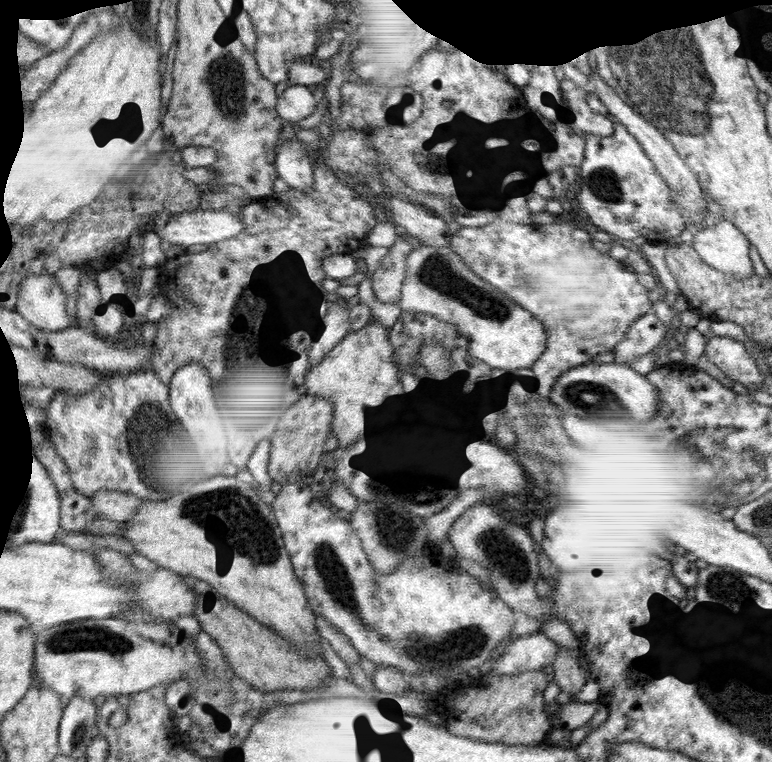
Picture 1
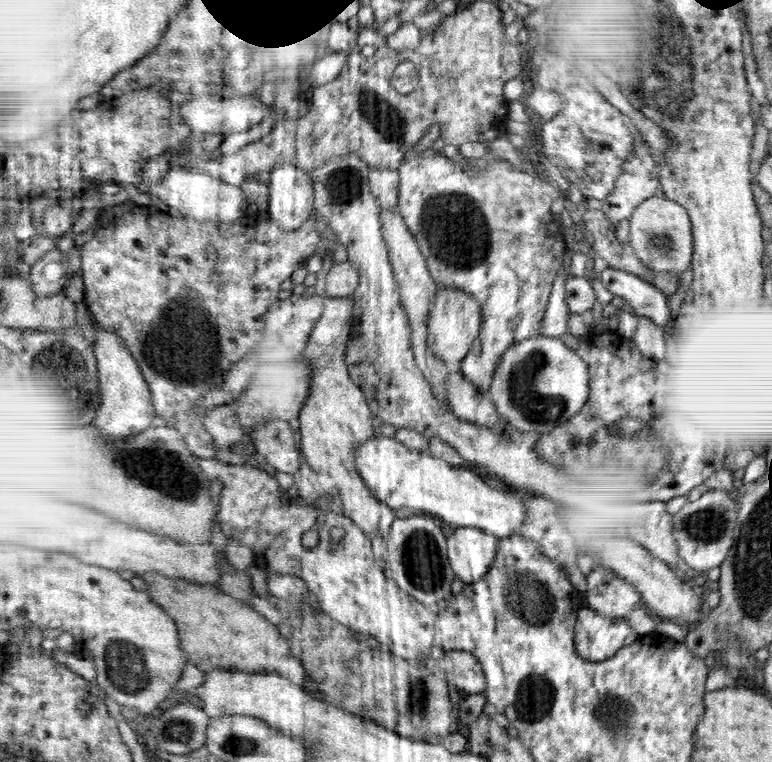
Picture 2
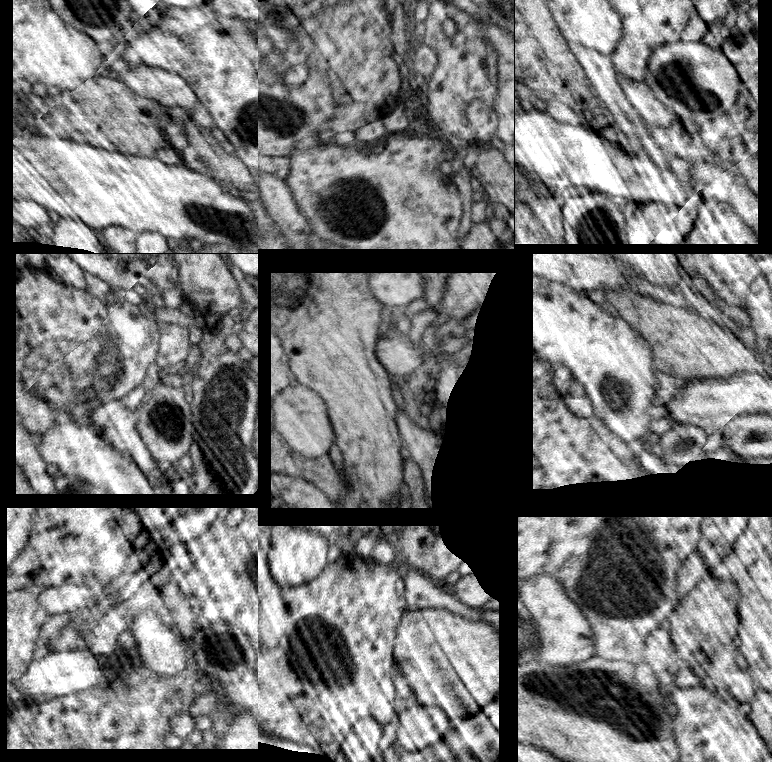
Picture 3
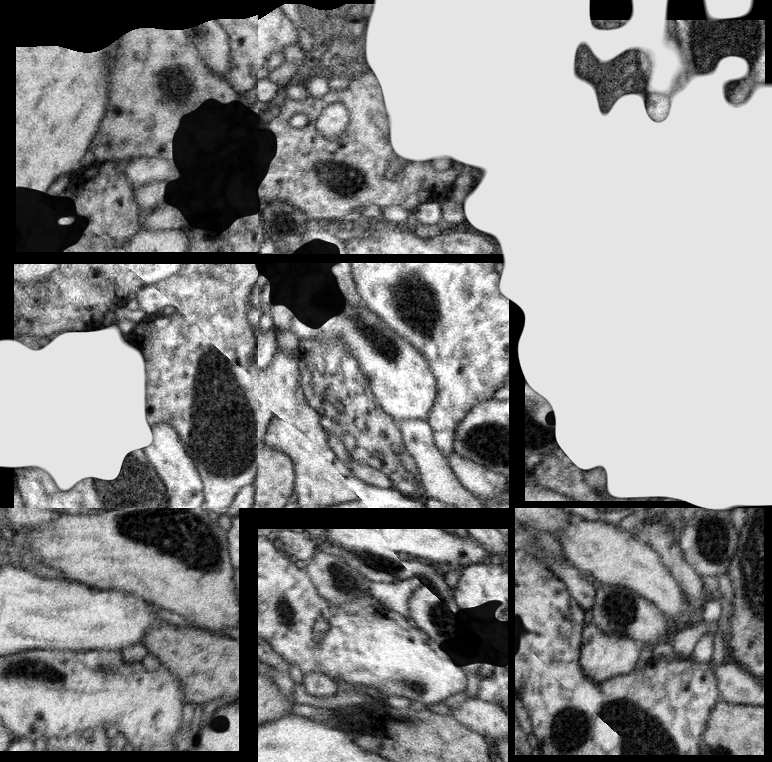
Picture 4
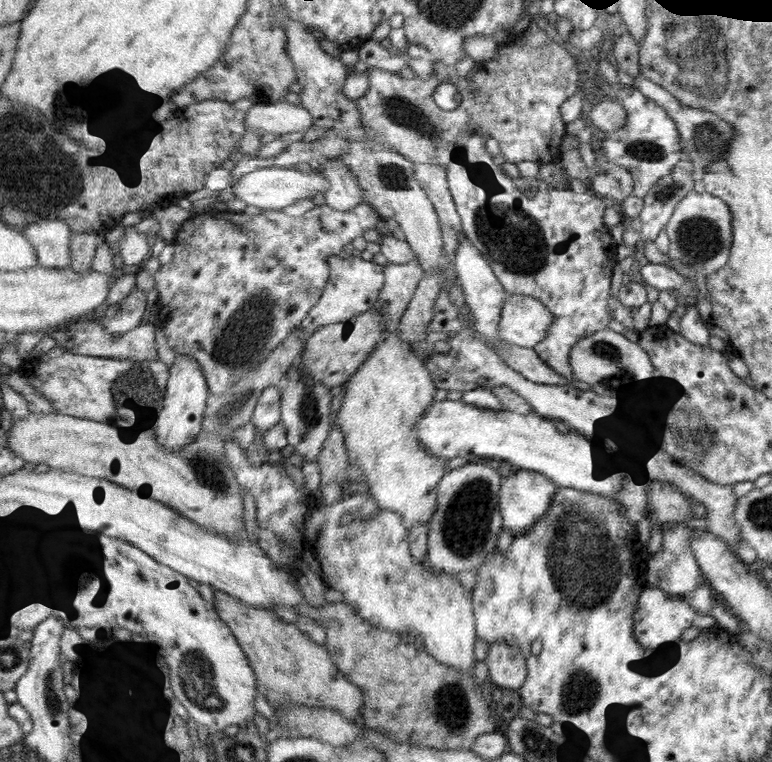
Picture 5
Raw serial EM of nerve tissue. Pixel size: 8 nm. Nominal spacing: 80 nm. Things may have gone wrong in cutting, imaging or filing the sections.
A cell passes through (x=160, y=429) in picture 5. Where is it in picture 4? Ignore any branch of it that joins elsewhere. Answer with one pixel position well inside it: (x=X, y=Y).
(x=165, y=447)

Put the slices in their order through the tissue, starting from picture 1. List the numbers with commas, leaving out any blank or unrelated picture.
1, 4, 3, 2, 5

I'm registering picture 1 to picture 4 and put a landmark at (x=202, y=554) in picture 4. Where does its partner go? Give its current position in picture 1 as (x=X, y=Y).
(x=253, y=540)

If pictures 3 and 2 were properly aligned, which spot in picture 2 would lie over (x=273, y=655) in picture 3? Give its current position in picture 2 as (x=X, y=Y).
(x=574, y=718)

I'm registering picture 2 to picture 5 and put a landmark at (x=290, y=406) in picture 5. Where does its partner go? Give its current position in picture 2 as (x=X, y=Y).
(x=252, y=425)

